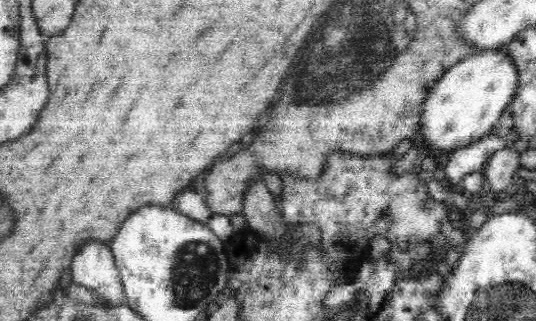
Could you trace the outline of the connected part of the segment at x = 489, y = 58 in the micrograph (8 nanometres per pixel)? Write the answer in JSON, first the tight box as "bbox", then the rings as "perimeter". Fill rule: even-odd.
{"bbox":[421,46,516,149],"perimeter":[[[503,46],[494,50],[482,50],[472,53],[462,61],[455,63],[448,71],[436,82],[432,91],[426,95],[425,103],[421,105],[422,112],[422,135],[428,141],[426,145],[430,149],[460,149],[470,145],[470,143],[490,134],[496,127],[498,119],[506,111],[506,107],[512,102],[516,95],[516,66],[509,61],[508,54],[505,53]]]}

